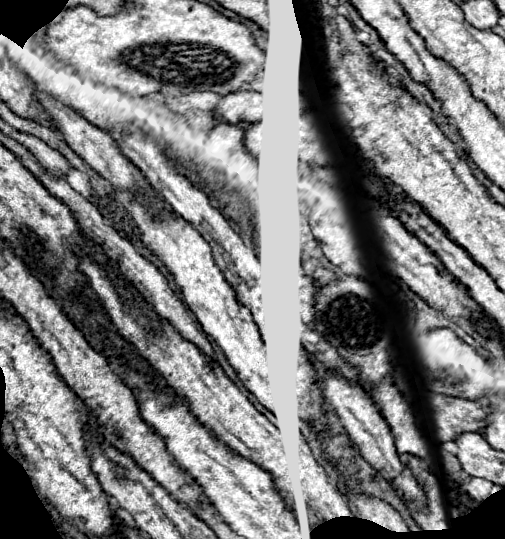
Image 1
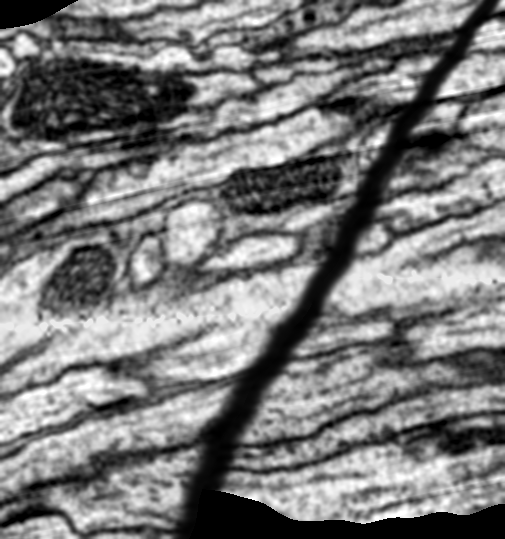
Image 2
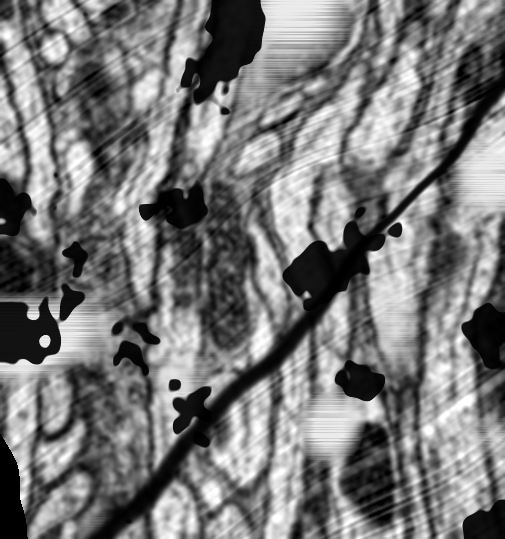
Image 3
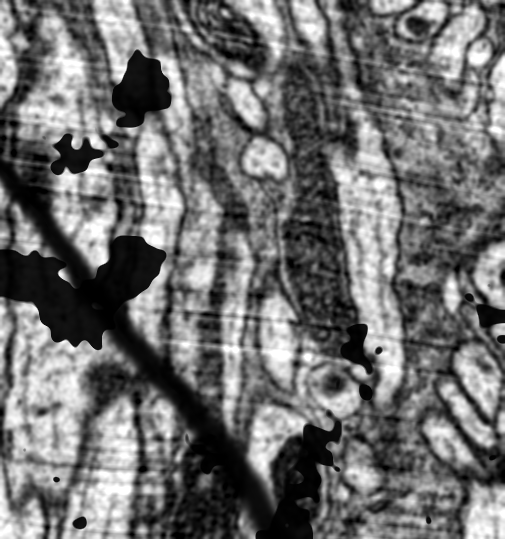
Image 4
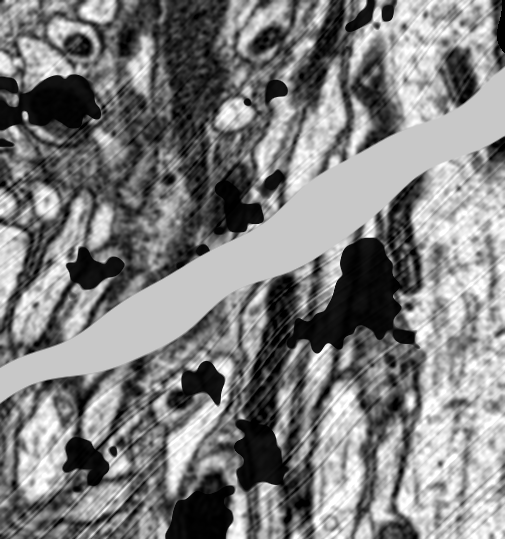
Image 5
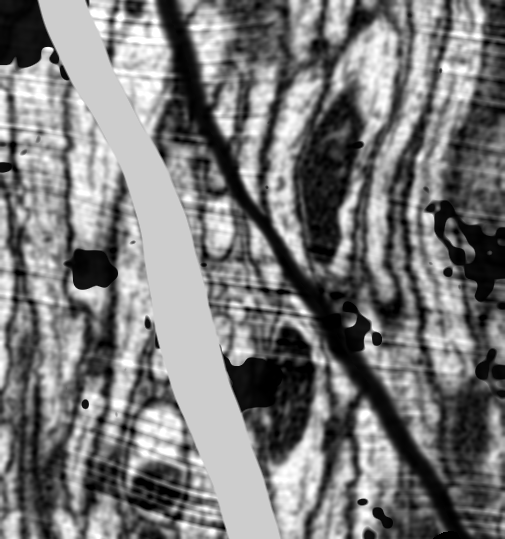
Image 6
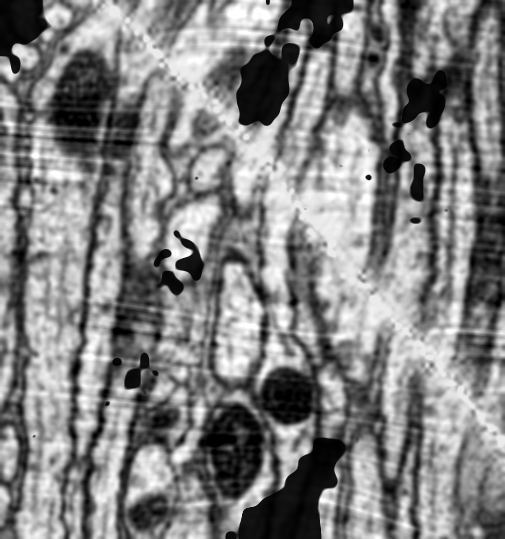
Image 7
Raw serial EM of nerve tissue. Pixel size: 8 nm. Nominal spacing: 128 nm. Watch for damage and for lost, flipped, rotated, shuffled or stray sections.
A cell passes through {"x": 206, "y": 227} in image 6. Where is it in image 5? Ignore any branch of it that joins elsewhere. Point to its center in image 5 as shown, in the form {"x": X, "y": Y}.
{"x": 234, "y": 116}

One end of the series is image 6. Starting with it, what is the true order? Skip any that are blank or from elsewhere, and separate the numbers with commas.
6, 7, 1, 2, 3, 4, 5

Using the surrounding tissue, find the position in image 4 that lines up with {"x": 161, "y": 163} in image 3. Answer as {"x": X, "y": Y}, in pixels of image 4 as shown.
{"x": 386, "y": 176}

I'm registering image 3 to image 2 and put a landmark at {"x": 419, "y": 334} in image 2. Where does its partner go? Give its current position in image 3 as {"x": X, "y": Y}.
{"x": 419, "y": 430}

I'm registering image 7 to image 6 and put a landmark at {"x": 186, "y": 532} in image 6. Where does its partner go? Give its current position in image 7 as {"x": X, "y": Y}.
{"x": 173, "y": 536}

